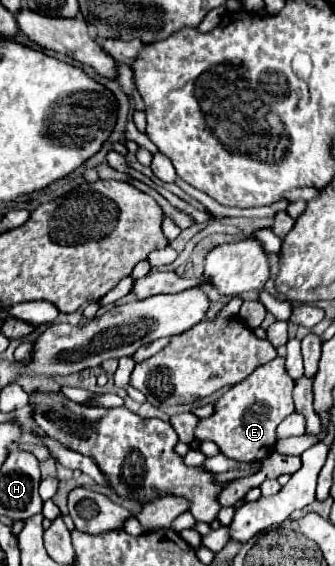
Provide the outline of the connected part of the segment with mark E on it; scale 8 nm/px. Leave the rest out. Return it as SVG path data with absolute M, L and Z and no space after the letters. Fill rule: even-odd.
M285 358L257 368L247 380L231 386L217 402L215 412L209 418L201 418L195 426L197 440L211 440L217 444L221 454L235 462L255 462L269 456L275 448L275 428L285 416L295 412L293 406L293 378L285 370Z

